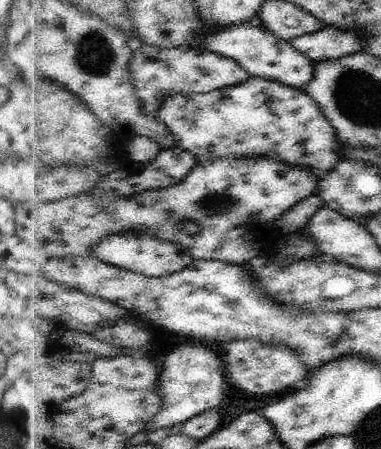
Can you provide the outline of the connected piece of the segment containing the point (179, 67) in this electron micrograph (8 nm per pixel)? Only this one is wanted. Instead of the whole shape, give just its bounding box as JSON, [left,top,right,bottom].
[132,44,253,116]

